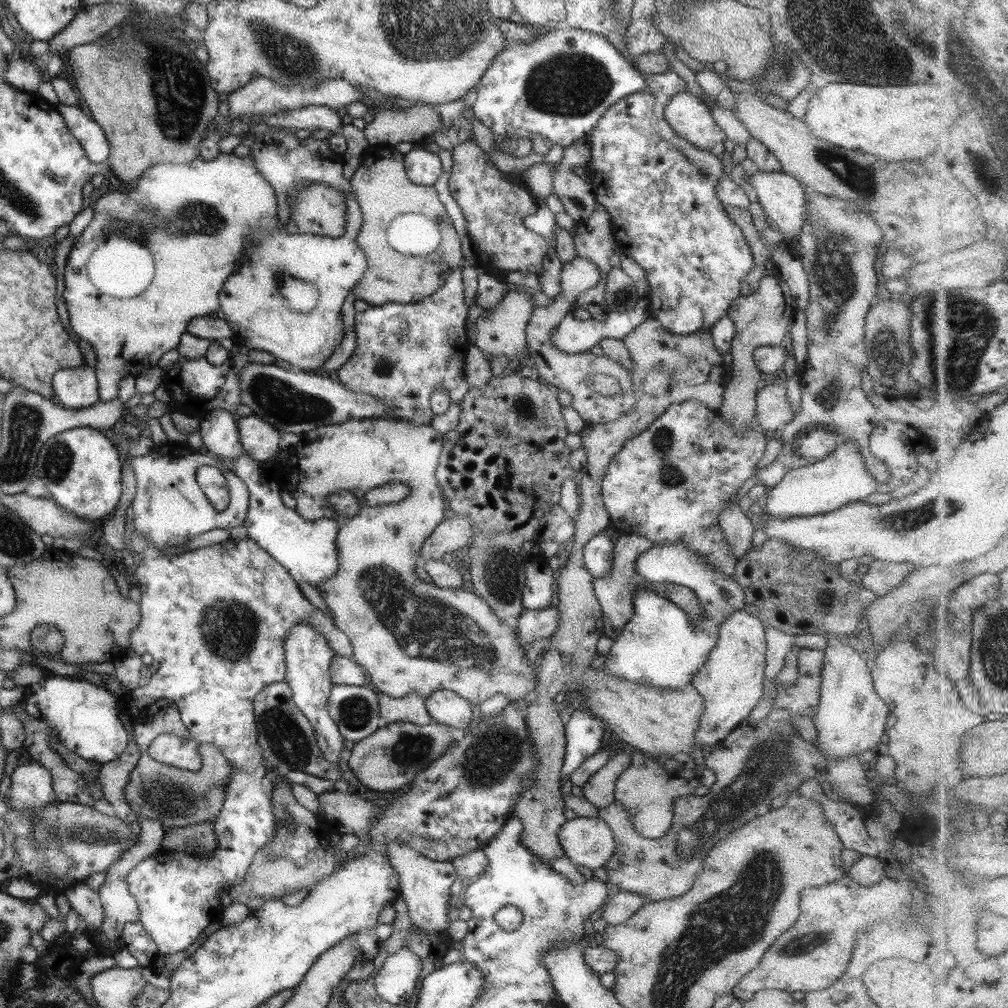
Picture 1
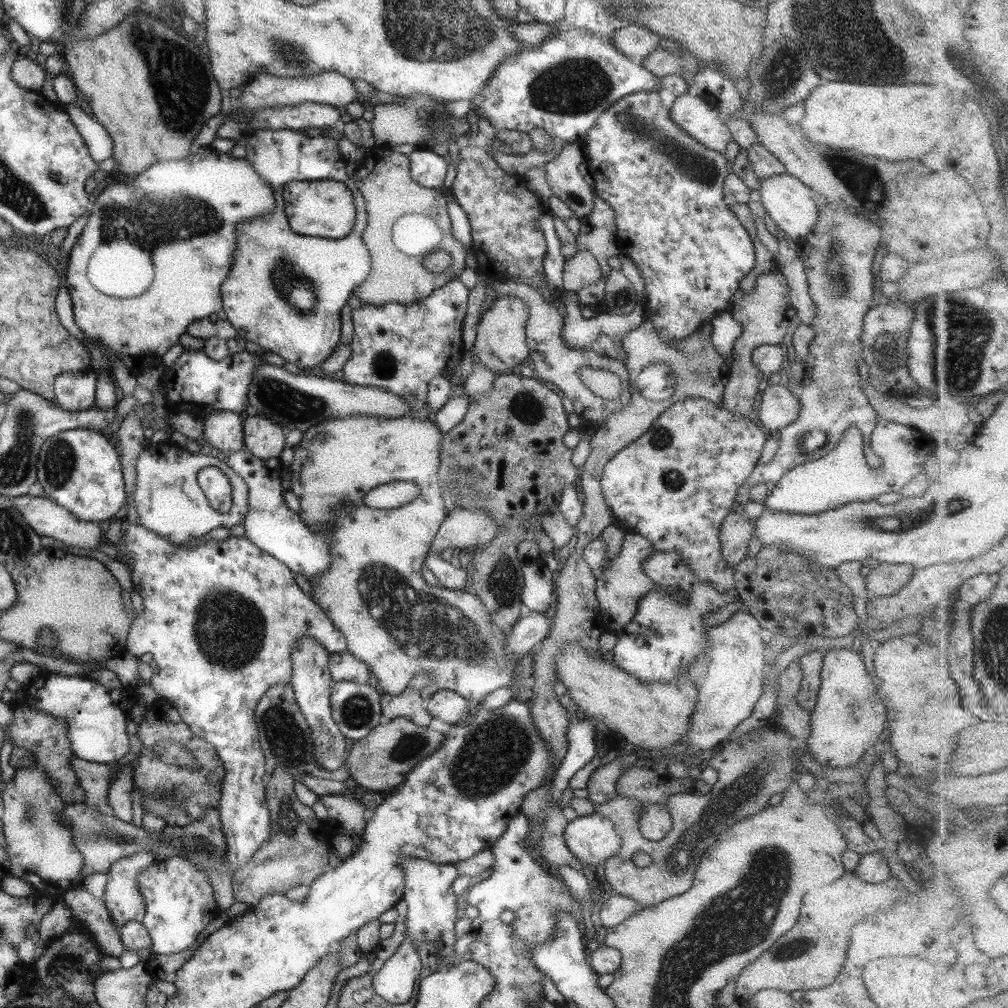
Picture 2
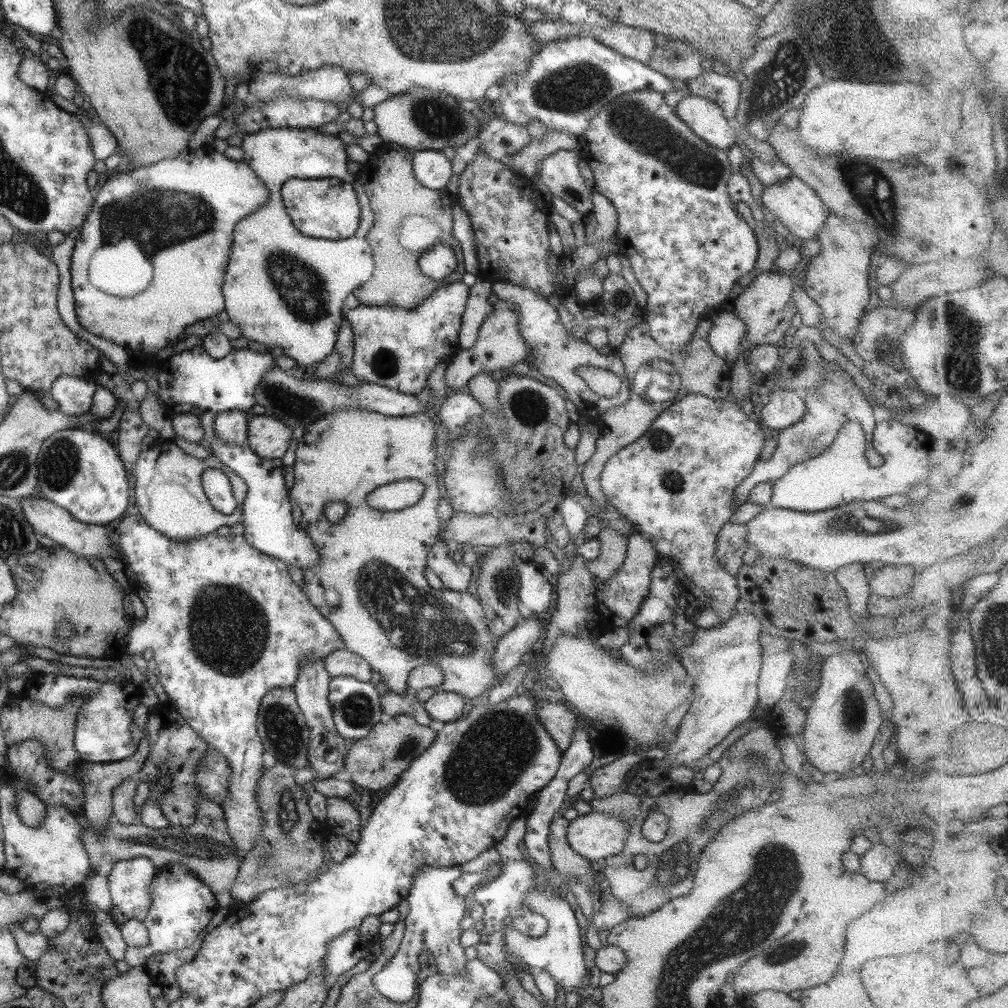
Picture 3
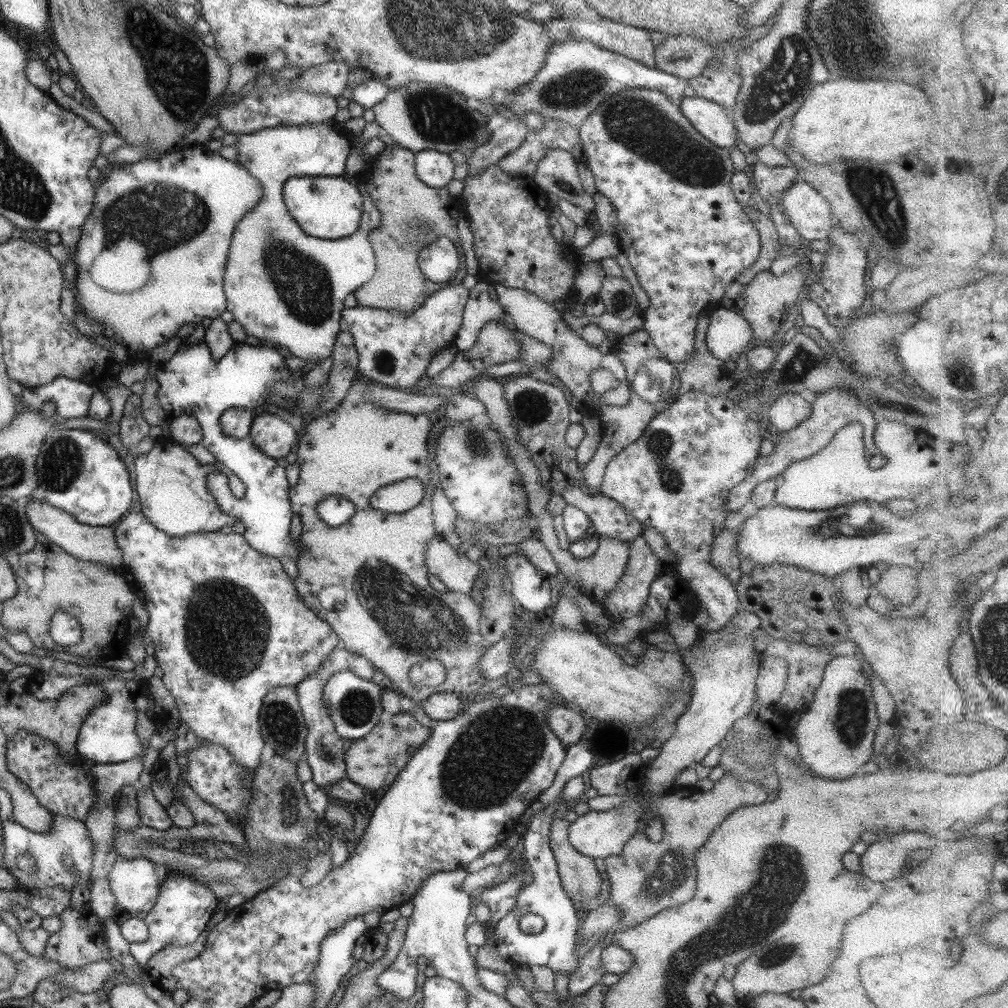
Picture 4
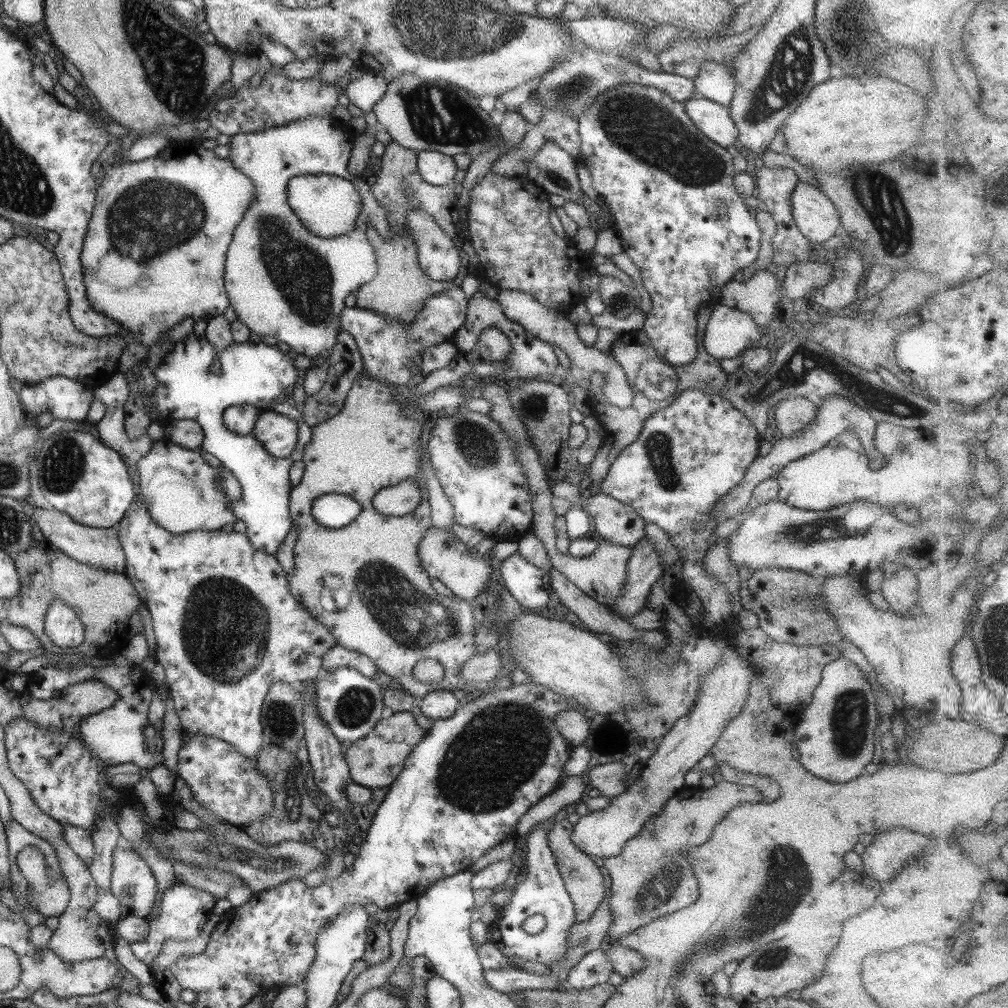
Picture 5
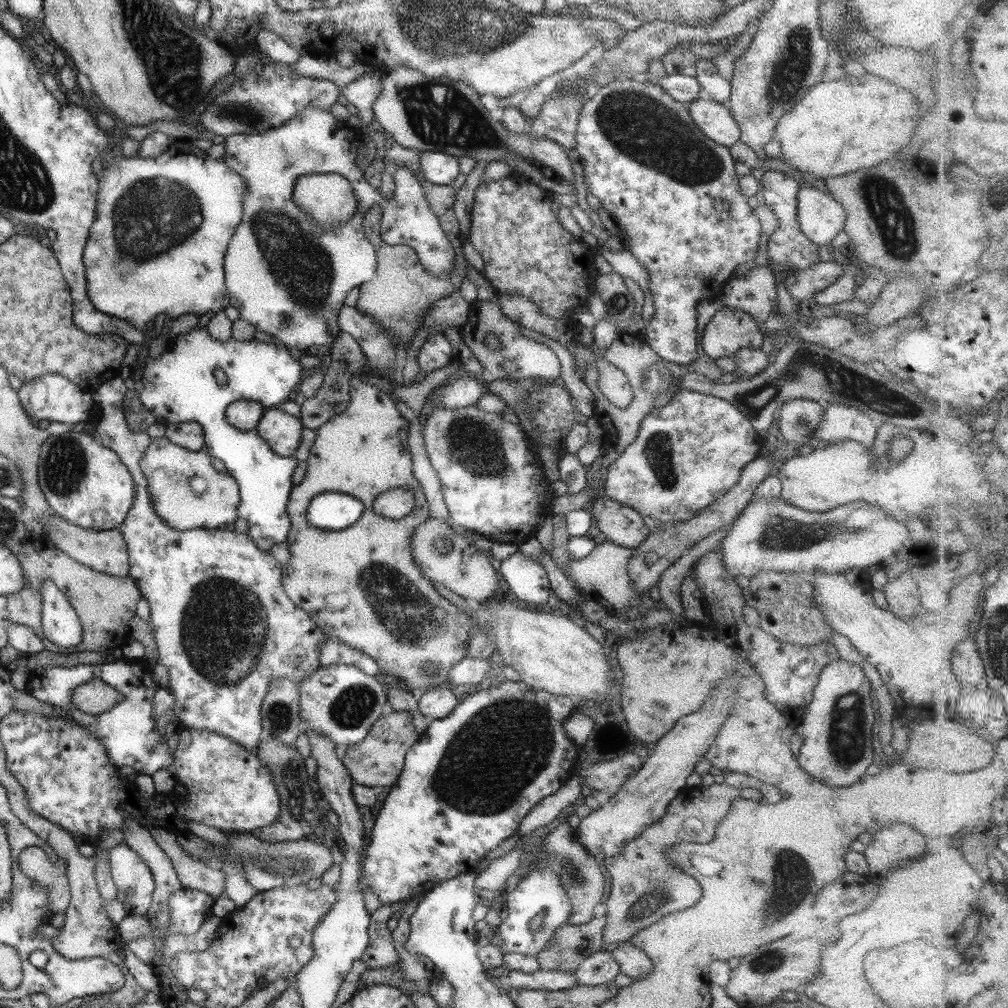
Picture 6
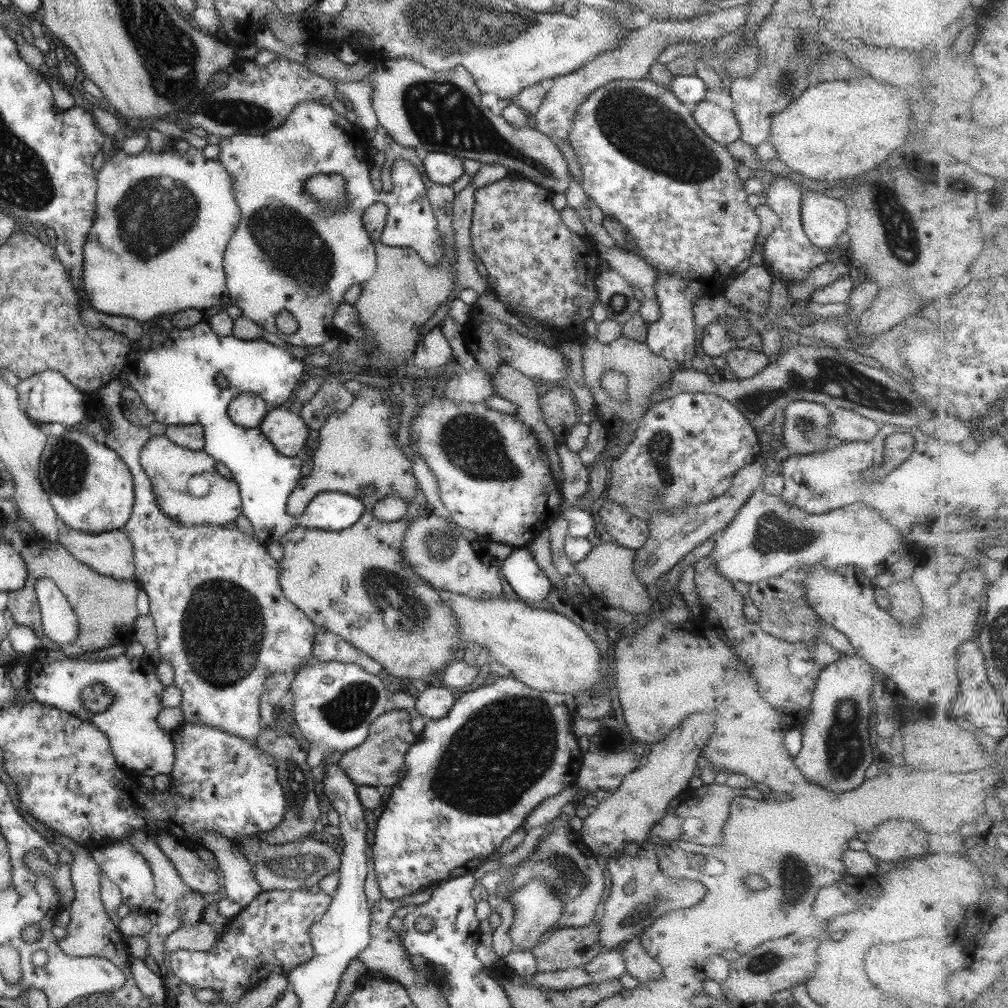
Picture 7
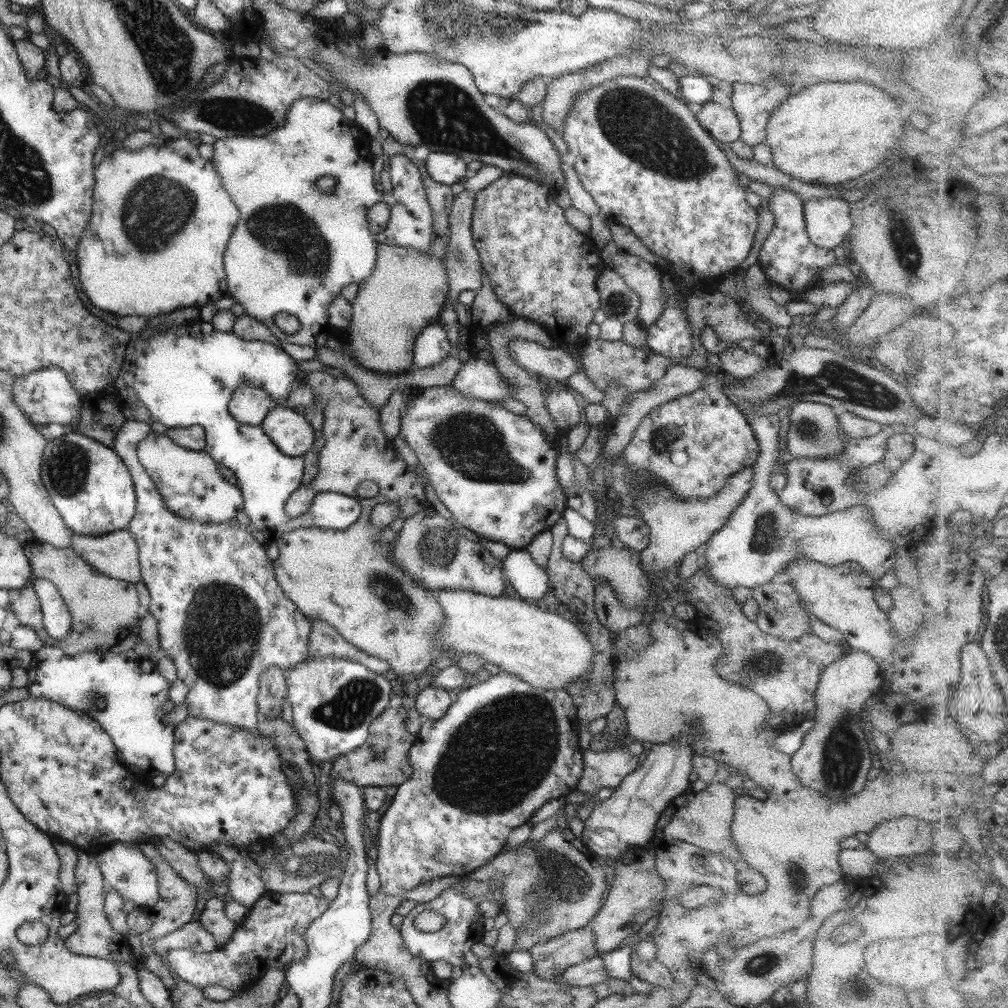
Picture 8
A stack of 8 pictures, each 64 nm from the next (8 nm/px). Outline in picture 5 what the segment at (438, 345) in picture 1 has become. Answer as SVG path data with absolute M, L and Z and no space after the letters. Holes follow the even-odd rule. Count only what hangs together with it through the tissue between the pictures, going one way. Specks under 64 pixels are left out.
M452 287L425 300L425 307L418 312L409 325L403 325L400 321L392 322L388 317L358 307L344 307L340 315L341 330L349 332L354 337L358 350L363 360L363 375L386 381L396 388L407 387L408 382L414 376L410 371L412 366L421 366L423 352L441 342L452 341L455 332L464 324L467 313L466 294L461 287Z

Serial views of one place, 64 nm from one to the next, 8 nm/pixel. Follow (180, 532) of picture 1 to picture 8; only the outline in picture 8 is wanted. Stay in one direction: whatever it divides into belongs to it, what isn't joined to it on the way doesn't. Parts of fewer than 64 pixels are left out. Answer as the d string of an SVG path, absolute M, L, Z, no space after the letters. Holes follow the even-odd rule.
M150 431L149 435L137 448L140 464L155 482L160 497L166 503L166 509L172 514L186 521L200 523L229 523L244 510L244 500L239 487L230 484L220 473L219 465L205 450L194 451L178 446L165 433L160 434ZM198 479L204 481L206 492L197 496L192 491L192 481Z

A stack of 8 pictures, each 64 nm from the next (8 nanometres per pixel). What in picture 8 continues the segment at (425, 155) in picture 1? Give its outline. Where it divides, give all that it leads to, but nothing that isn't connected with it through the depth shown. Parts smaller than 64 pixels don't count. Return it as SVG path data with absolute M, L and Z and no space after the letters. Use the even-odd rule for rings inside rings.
M430 153L425 160L427 171L432 180L451 186L470 175L467 163L462 157L446 153Z

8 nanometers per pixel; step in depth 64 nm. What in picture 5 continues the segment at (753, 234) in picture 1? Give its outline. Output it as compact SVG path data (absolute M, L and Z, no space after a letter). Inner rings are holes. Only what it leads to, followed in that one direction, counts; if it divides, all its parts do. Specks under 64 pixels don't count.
M757 204L750 206L748 209L753 214L753 217L758 223L758 228L761 230L761 247L758 258L750 264L750 266L742 268L742 270L734 275L734 279L738 282L750 280L758 270L771 268L774 264L772 258L774 258L776 252L772 244L773 238L777 233L777 225L775 224L773 216L762 206L758 206Z

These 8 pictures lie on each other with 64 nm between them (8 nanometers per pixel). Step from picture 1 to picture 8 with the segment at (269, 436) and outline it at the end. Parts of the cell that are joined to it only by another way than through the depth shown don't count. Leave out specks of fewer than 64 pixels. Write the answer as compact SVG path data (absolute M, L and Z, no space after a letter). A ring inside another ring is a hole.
M274 405L261 427L278 450L288 457L302 457L316 445L315 430L308 419L285 405Z

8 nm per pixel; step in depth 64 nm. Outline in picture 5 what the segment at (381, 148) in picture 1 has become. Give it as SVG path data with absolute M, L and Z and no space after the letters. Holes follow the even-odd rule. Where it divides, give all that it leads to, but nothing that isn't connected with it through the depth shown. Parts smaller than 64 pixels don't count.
M393 140L385 146L384 154L381 156L380 173L377 175L376 182L370 185L374 198L387 210L387 221L389 231L393 237L387 239L371 226L368 227L367 237L375 250L377 262L376 276L357 290L356 307L376 311L392 322L400 321L403 325L409 325L413 318L425 307L425 300L438 293L444 292L452 287L460 287L462 280L469 275L469 264L464 260L460 274L456 275L451 281L434 282L427 278L426 273L419 266L417 260L417 246L415 242L405 232L405 222L409 208L413 208L413 202L419 204L435 223L452 239L452 242L461 249L465 240L461 235L459 226L460 216L457 214L458 198L454 193L454 188L449 186L434 186L428 184L418 172L417 151L400 146ZM408 190L409 198L405 194Z

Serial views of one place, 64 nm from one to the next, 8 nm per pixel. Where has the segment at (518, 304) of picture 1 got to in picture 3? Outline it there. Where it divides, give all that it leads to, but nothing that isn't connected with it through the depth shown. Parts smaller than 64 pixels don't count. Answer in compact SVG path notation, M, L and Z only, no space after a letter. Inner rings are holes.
M495 300L493 313L488 314L487 319L479 328L477 341L472 348L464 352L458 351L453 360L446 367L445 382L451 391L466 386L468 381L481 372L496 372L510 369L518 362L527 362L530 359L529 348L524 342L519 323L520 315L517 306L510 301Z

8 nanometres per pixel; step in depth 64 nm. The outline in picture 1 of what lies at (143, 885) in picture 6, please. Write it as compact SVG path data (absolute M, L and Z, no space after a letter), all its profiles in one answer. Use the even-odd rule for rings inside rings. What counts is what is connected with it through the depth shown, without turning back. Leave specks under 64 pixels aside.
M149 818L141 819L140 826L141 840L124 852L120 860L114 862L112 867L106 870L106 880L104 884L100 885L100 893L98 893L98 897L100 897L104 907L104 918L99 930L101 930L101 934L103 934L110 943L116 944L116 947L119 947L119 949L123 948L121 939L124 926L129 922L136 922L139 920L139 910L136 901L130 896L126 877L130 870L132 870L132 866L138 861L148 858L150 855L156 854L161 850L163 837L165 836L164 829L161 827L160 822L156 820L150 820Z

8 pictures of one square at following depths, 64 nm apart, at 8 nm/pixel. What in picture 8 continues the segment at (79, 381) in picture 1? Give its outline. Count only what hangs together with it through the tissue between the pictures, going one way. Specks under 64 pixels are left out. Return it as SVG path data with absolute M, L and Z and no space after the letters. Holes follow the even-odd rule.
M50 366L28 376L15 377L10 390L18 406L23 413L37 426L42 427L53 422L58 424L72 424L78 422L82 412L83 396L79 395L66 376L66 373L58 366Z

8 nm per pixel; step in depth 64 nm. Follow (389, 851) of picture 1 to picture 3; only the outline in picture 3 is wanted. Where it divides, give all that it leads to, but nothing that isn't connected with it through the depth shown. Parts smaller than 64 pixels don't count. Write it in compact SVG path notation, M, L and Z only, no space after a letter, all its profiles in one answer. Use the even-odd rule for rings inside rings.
M458 865L451 867L433 867L421 866L413 876L405 898L409 902L409 911L405 918L405 933L399 950L386 967L373 976L373 984L376 990L390 1002L403 1004L409 1002L417 992L418 975L420 966L418 958L422 952L430 952L432 958L436 961L438 973L444 976L454 976L454 974L462 974L464 976L464 968L468 961L465 956L465 950L461 947L460 938L463 930L460 929L460 921L464 918L464 898L458 896L453 889L453 882L462 874Z

